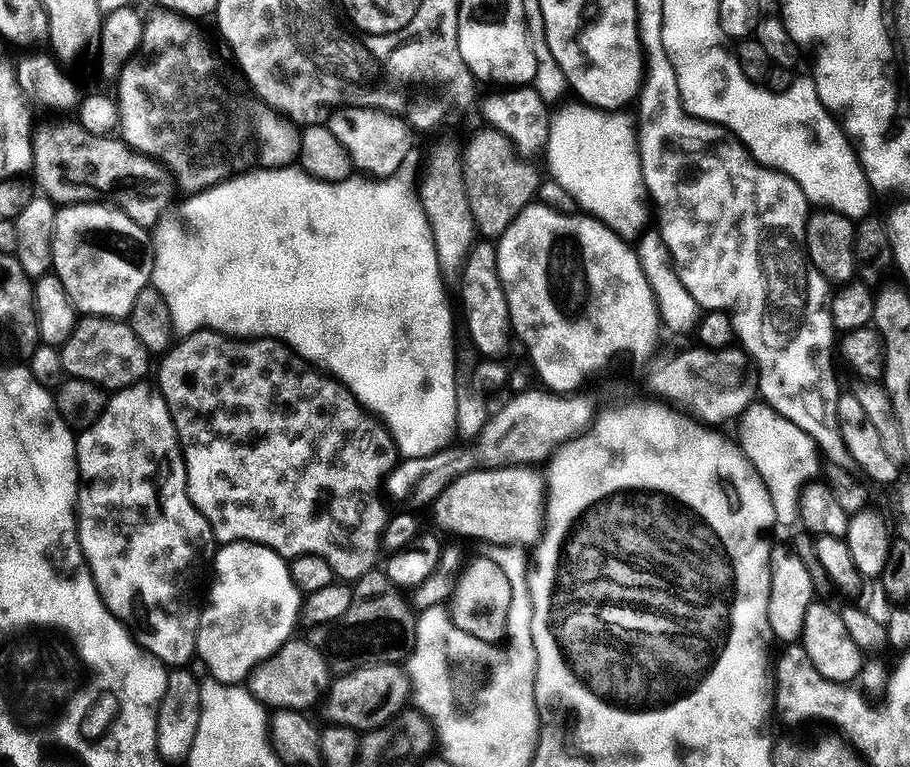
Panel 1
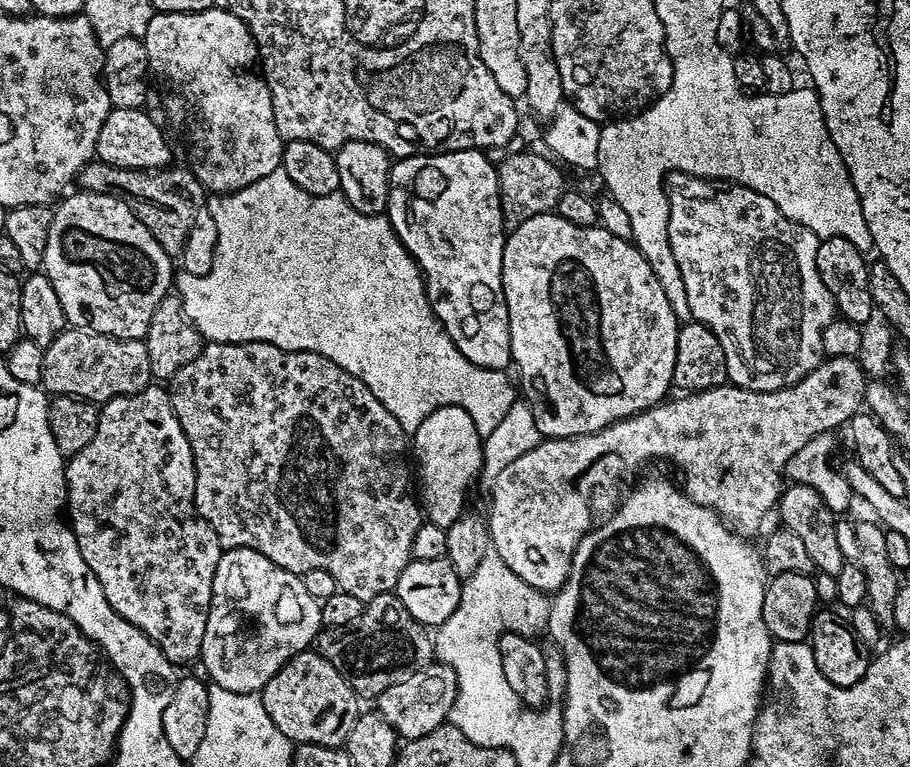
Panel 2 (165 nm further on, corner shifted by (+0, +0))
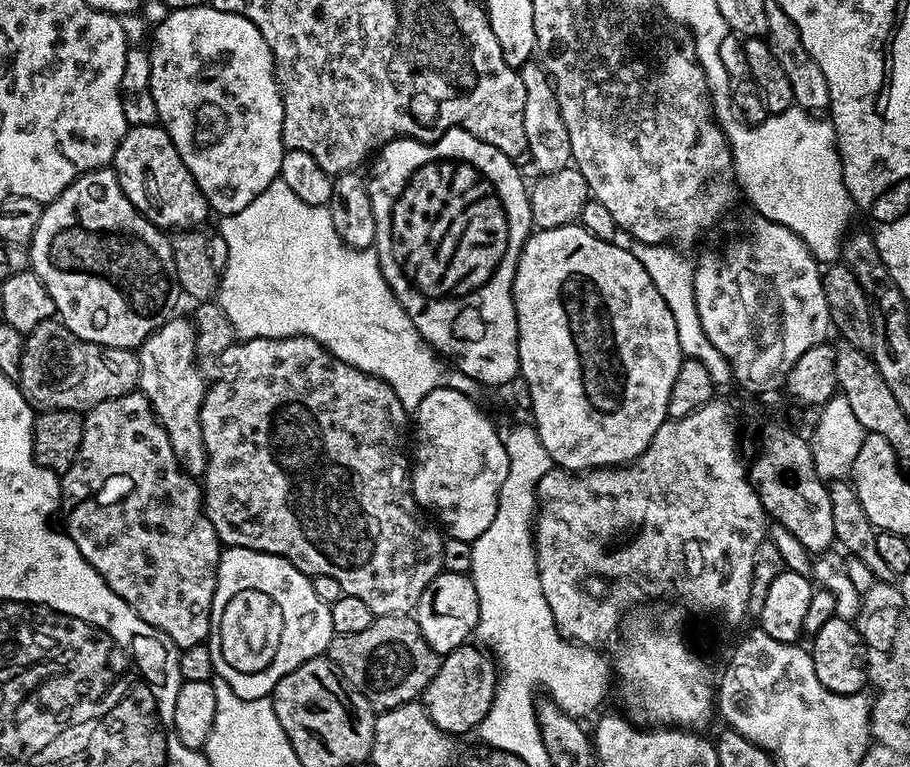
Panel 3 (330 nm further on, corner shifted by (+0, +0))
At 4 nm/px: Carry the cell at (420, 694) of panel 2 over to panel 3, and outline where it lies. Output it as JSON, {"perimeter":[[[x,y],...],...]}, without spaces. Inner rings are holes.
{"perimeter":[[[469,642],[441,659],[438,674],[434,674],[422,694],[422,703],[438,730],[449,734],[468,732],[471,728],[473,731],[479,729],[494,702],[497,683],[498,668],[493,657],[483,647]]]}

